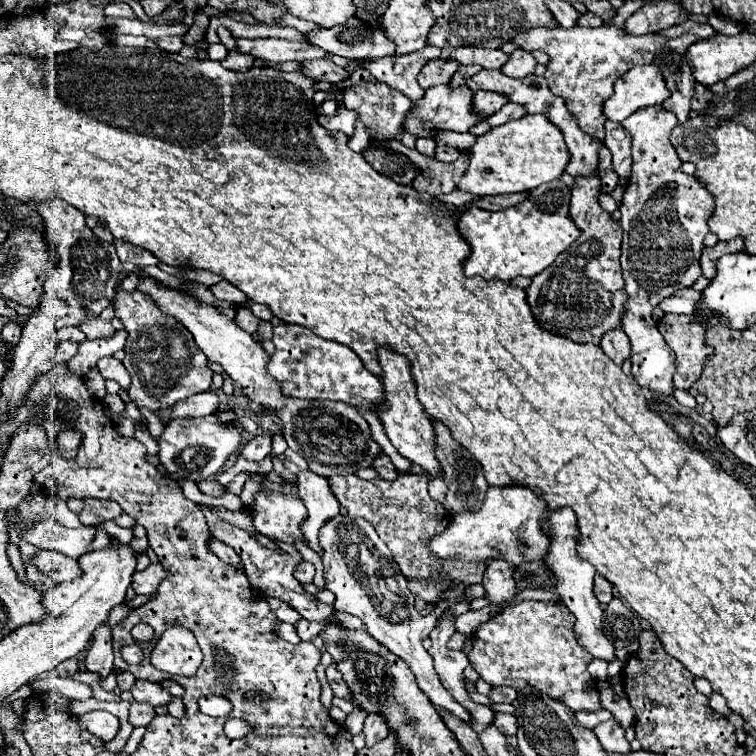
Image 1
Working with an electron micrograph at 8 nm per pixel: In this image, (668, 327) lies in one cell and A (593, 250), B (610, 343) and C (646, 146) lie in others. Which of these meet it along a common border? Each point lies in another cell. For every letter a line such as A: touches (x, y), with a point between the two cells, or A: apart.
A: apart
B: apart
C: touches (671, 350)

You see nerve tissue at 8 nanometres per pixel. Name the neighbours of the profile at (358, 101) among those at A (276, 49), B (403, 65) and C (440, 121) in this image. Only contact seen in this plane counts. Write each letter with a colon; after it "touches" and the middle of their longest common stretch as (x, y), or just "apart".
A: apart
B: touches (396, 89)
C: touches (405, 116)

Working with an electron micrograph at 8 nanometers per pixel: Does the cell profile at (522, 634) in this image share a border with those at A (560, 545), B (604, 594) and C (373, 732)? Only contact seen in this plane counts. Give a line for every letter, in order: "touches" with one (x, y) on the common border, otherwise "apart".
A: touches (574, 632)
B: apart
C: apart

